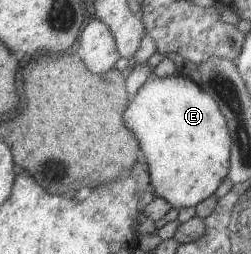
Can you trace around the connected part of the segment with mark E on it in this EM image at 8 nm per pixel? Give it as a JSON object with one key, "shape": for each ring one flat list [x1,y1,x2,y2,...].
{"shape":[[170,75,170,77,152,77,150,81,146,81,134,95,134,99,129,101,129,105,123,112,122,120,126,125,126,128,134,135,139,149,146,158,147,173,149,176,149,183,154,196,165,200,172,208,184,208,194,207,201,201,208,198,216,191,216,188,226,178,226,173,229,169,229,152,231,147,230,135,226,125,226,119,222,116,222,113,218,110,218,105,214,102,214,99,210,95,207,95,199,85,196,85,190,79,186,77,180,77,180,75]]}

